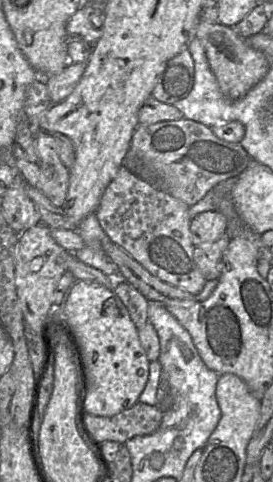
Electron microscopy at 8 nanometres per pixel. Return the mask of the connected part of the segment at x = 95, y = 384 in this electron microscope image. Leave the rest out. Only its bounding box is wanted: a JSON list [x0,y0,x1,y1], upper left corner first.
[64,280,150,417]

